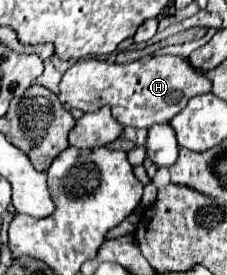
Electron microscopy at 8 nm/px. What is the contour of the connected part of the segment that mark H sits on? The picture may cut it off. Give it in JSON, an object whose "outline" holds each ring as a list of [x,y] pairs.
{"outline":[[[155,55],[155,57],[145,57],[127,65],[117,65],[105,59],[81,59],[77,63],[73,63],[59,85],[59,99],[67,105],[67,107],[75,107],[81,109],[83,113],[93,113],[99,111],[103,105],[109,105],[113,111],[113,117],[121,123],[121,125],[131,125],[131,127],[151,127],[153,123],[167,123],[173,115],[177,115],[191,97],[195,95],[203,95],[211,91],[211,81],[197,69],[191,67],[191,63],[179,55]]]}

